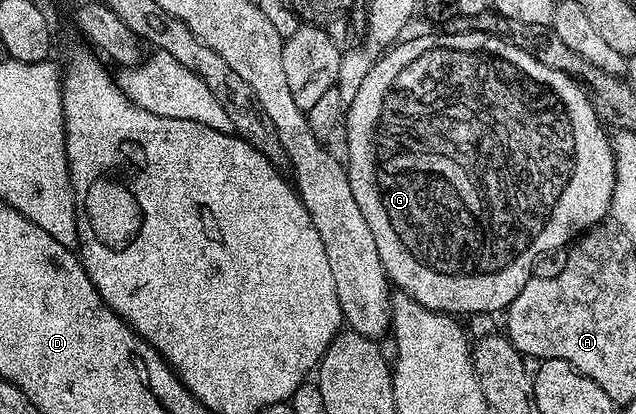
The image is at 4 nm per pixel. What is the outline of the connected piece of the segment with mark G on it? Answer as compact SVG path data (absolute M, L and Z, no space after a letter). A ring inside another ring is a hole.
M445 31L444 36L416 36L413 40L397 43L395 46L388 48L386 52L380 56L376 64L366 78L362 81L362 86L358 89L358 94L354 97L354 102L350 103L346 115L342 120L342 136L348 139L348 160L346 159L346 167L348 170L348 181L350 182L350 190L354 192L354 202L358 202L358 210L362 210L363 217L366 218L367 225L370 226L370 234L374 234L374 242L378 242L378 258L382 258L382 266L384 273L388 275L389 281L399 291L404 292L414 302L429 308L431 312L442 312L451 314L456 318L469 318L476 312L491 312L493 314L503 313L512 305L514 298L518 298L518 294L522 290L522 286L526 286L526 282L532 279L532 263L535 256L543 254L546 250L554 250L555 248L564 248L571 245L581 234L588 231L589 228L596 227L609 215L612 207L612 195L614 194L614 186L616 185L616 155L612 152L609 133L606 131L604 124L595 113L592 105L592 97L580 84L577 79L566 75L562 70L551 69L538 62L537 58L532 58L530 54L520 50L516 45L502 39L500 36L494 36L490 33L471 32L452 33Z

